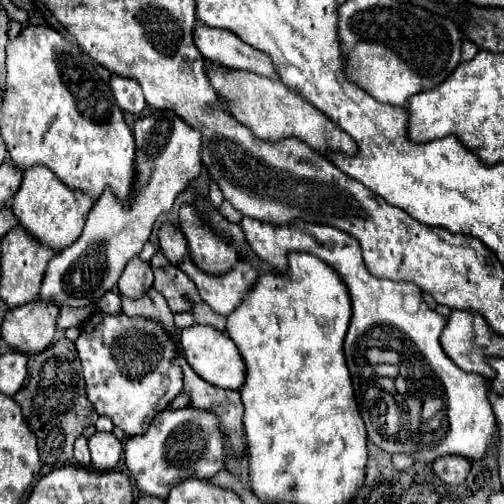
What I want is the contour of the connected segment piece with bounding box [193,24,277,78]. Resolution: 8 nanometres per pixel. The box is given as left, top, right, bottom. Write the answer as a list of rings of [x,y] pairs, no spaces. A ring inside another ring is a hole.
[[[197,24],[193,28],[193,42],[201,50],[203,58],[211,62],[217,62],[229,68],[249,70],[267,78],[277,78],[277,72],[273,72],[271,58],[265,56],[263,52],[257,52],[249,44],[241,42],[229,30]]]

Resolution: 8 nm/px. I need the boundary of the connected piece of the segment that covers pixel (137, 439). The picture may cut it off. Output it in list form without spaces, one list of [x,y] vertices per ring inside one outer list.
[[[181,408],[159,412],[149,430],[141,436],[131,436],[125,442],[125,464],[137,488],[143,494],[169,496],[169,490],[189,478],[213,478],[225,466],[225,444],[219,430],[219,420],[213,412],[199,408]]]

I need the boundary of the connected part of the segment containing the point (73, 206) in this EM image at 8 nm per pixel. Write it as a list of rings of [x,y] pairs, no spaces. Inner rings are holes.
[[[33,166],[33,168],[25,170],[21,188],[17,190],[17,194],[13,198],[11,210],[19,218],[19,224],[29,234],[33,234],[41,244],[47,244],[59,252],[59,250],[71,246],[81,236],[83,224],[87,220],[87,214],[89,214],[93,202],[95,200],[89,194],[61,184],[61,180],[57,180],[57,176],[53,172],[49,172],[49,168]]]

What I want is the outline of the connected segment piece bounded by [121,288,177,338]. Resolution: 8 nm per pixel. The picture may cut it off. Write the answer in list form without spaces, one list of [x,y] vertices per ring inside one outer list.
[[[149,288],[141,298],[127,298],[127,296],[121,294],[121,302],[123,302],[125,314],[129,314],[129,316],[149,316],[149,318],[165,324],[165,328],[175,338],[177,328],[173,324],[173,312],[169,312],[165,298],[155,288]]]

